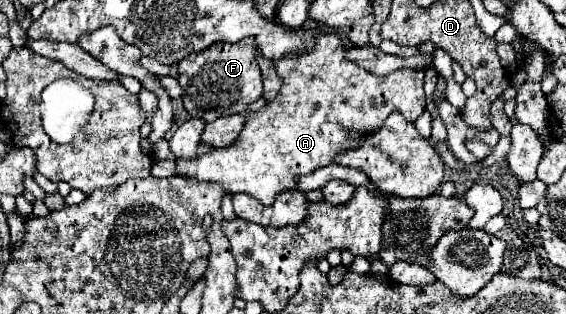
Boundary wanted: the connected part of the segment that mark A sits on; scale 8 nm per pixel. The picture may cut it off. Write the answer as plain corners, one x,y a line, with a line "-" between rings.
323,34
317,38
317,44
307,54
293,54
291,58
277,60
277,74
283,76
283,86
277,94
277,98
265,108
253,112
239,138
225,148
207,148
201,156
195,156
191,160
177,158
175,160
175,172
185,178
195,178
199,182
213,182
219,184
223,190
237,194
249,194
263,202
265,206
273,204
275,196
283,190
295,188
295,178
301,174
309,174
321,166
331,164
333,156
337,152
349,150
357,146
357,138
361,134
367,134
369,130
377,130
377,126
383,124
383,120
393,112
399,110
407,122
415,122
423,110
425,110
425,92
423,92
423,72
421,70
397,70
395,74
387,76
375,76
357,66
355,62
349,62
345,58
347,48
343,46
341,38
337,34

